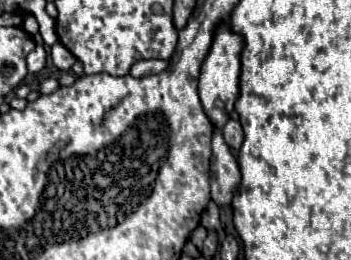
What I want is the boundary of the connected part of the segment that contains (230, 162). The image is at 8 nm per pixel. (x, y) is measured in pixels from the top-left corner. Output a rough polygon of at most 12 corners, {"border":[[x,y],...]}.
{"border":[[213,126],[211,198],[231,204],[239,164]]}

